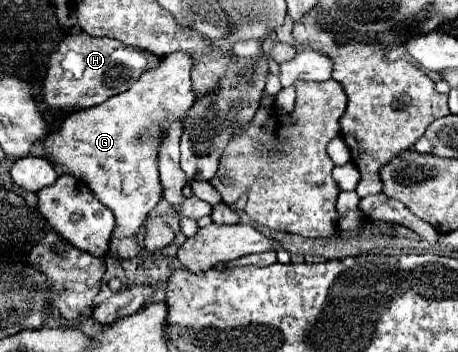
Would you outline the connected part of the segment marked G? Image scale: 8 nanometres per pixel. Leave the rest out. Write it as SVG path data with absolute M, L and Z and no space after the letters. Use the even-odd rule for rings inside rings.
M177 51L161 57L159 65L155 69L147 69L141 73L141 77L121 95L115 95L107 99L105 103L89 109L81 109L71 113L61 129L49 137L45 137L45 149L51 153L51 159L65 167L65 173L87 181L89 189L97 195L101 203L105 203L117 219L117 229L111 239L111 249L119 259L135 257L137 255L137 243L133 239L137 227L143 223L147 213L157 205L161 199L161 181L157 173L157 141L161 139L161 121L165 117L185 117L187 109L191 109L195 101L195 93L191 87L191 69L193 69L193 57L189 53Z

